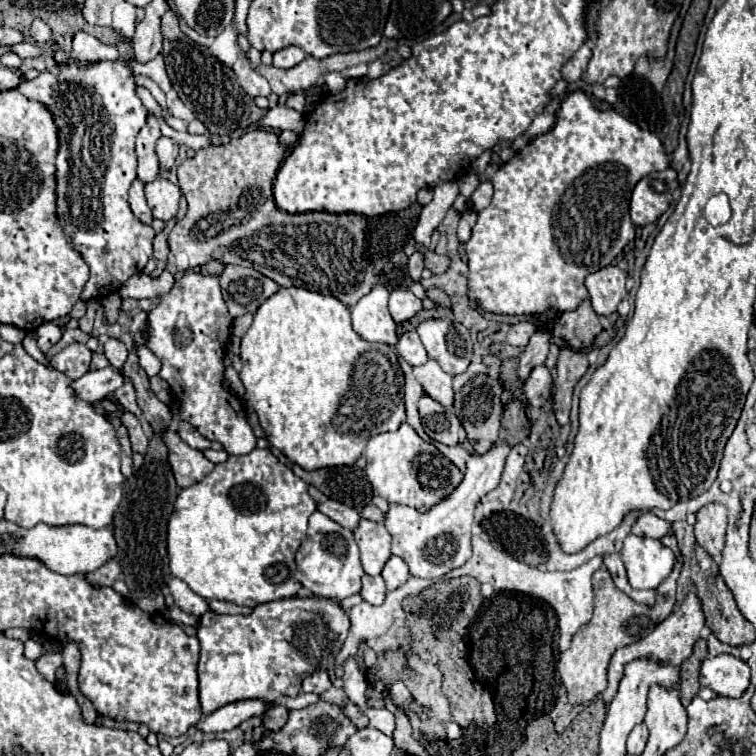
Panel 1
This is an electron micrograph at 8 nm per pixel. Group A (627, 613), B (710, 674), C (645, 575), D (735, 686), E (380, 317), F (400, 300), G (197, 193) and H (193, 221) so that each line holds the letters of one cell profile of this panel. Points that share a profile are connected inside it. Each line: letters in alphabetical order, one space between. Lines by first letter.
A
B D
C
E
F
G H

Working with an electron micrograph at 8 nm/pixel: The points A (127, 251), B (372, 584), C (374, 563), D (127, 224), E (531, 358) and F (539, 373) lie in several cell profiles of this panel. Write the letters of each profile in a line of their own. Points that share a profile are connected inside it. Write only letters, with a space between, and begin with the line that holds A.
A D
B
C
E
F

